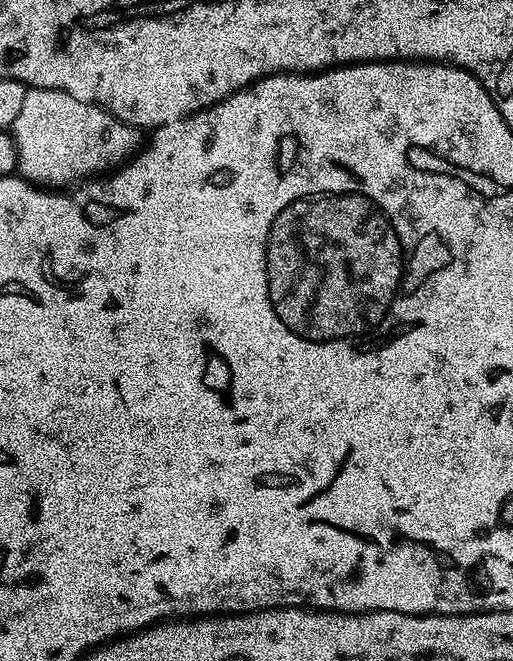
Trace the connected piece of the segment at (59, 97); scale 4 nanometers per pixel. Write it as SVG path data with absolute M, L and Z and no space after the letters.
M29 88L22 102L18 118L14 118L11 129L12 141L16 143L16 166L19 175L29 184L43 186L48 190L60 190L75 185L85 178L96 178L111 173L125 162L133 159L138 151L137 129L131 124L123 124L104 108L94 104L78 102L70 94L53 88Z

